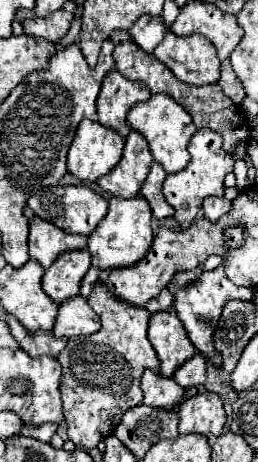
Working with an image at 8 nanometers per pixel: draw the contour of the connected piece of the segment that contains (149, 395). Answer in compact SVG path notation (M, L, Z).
M146 370L142 376L142 390L144 390L142 404L158 410L174 410L184 398L184 390L172 378L164 378L150 370Z

